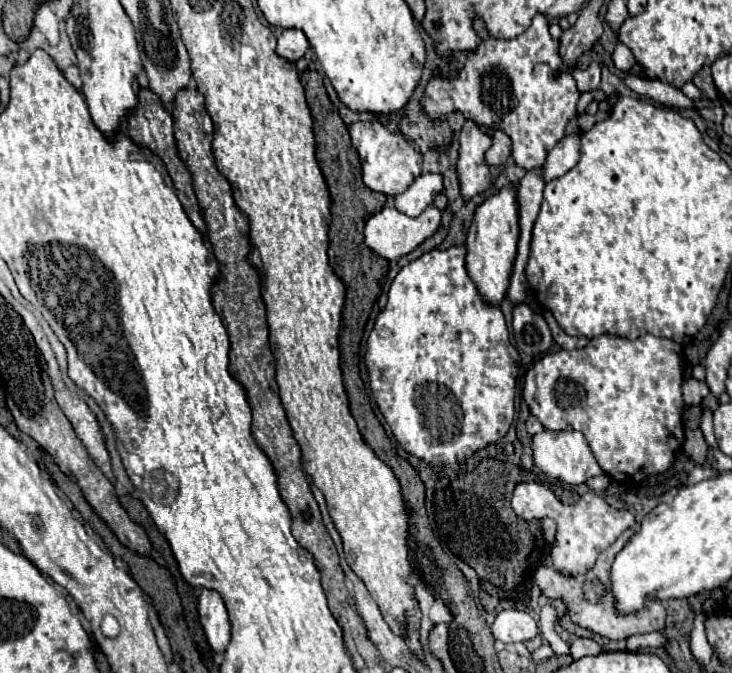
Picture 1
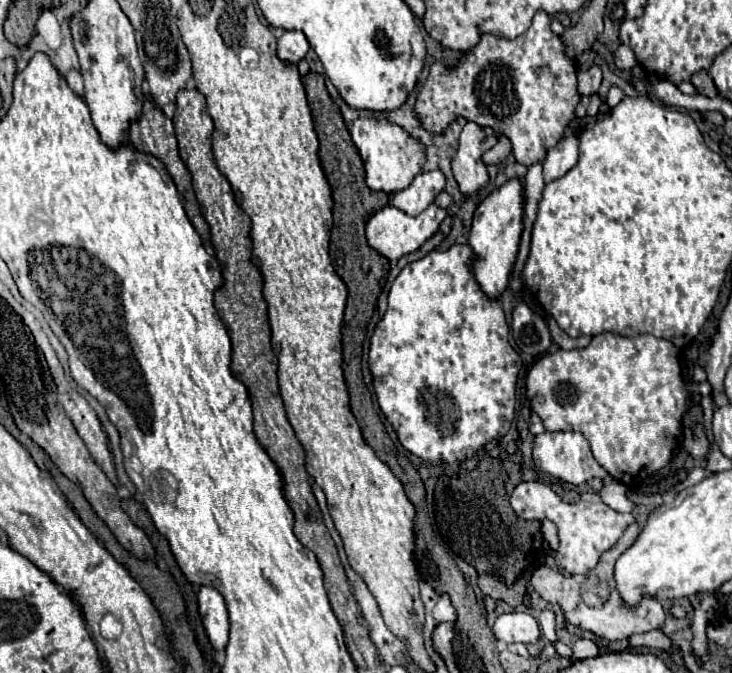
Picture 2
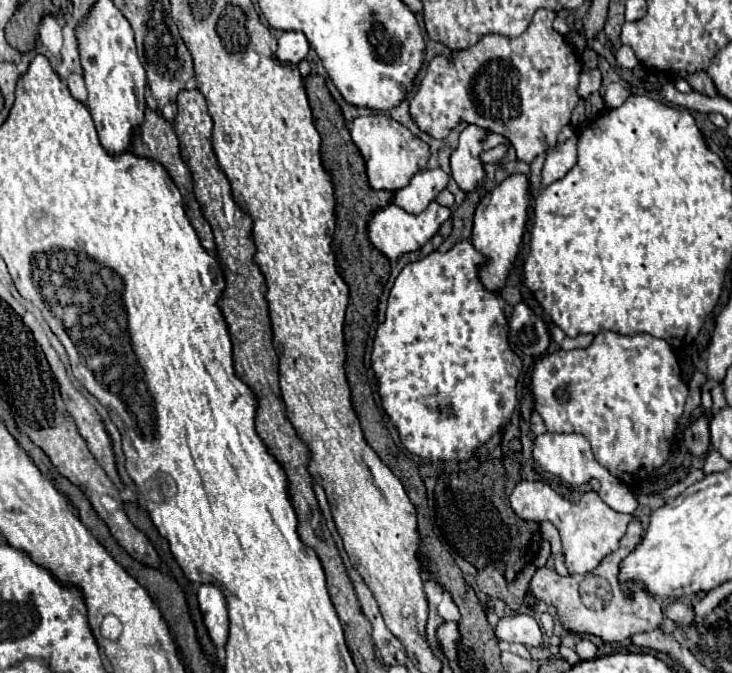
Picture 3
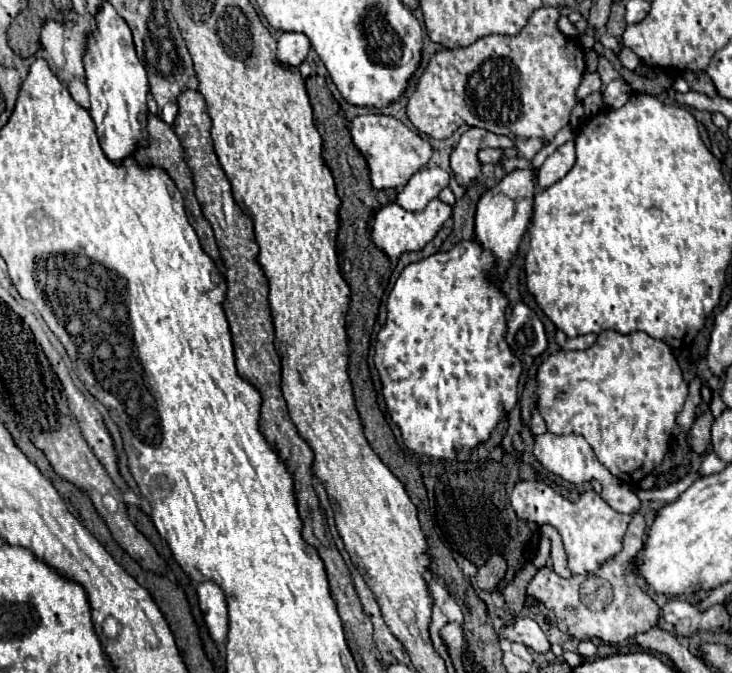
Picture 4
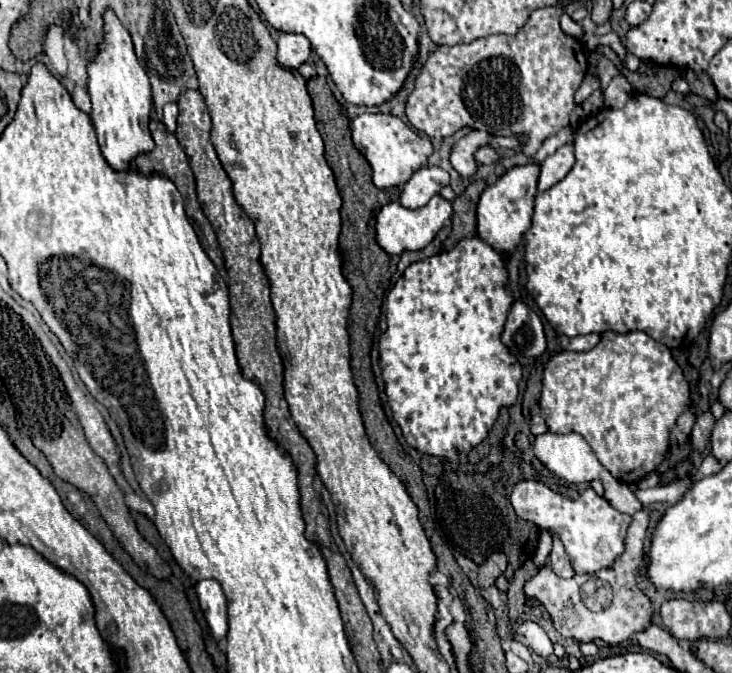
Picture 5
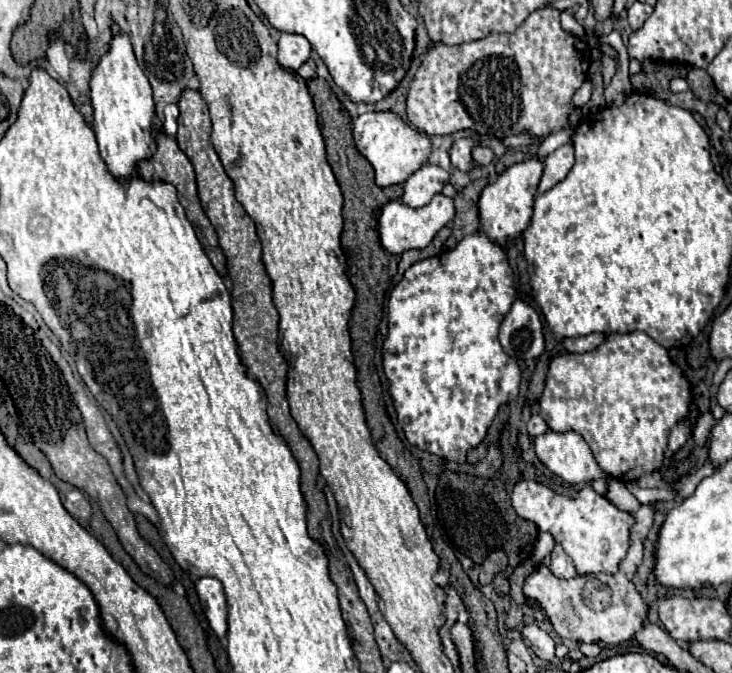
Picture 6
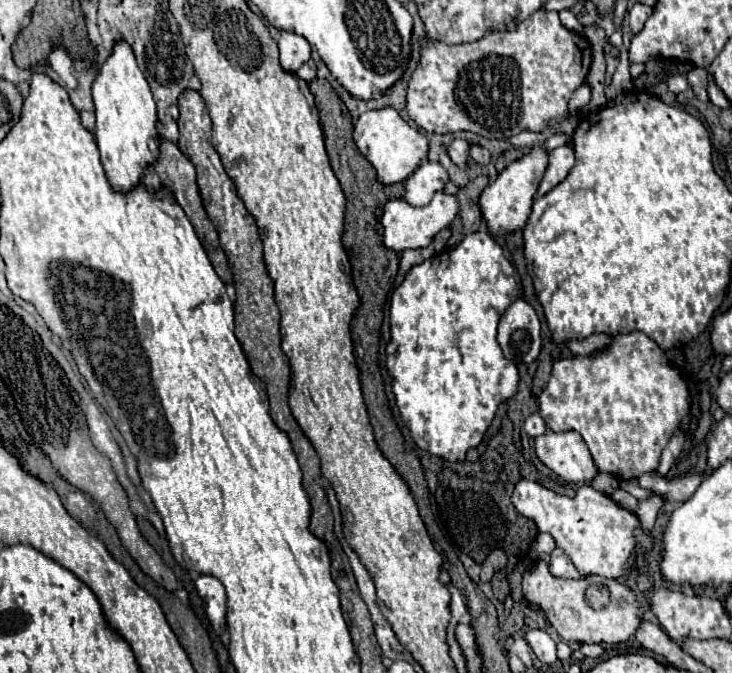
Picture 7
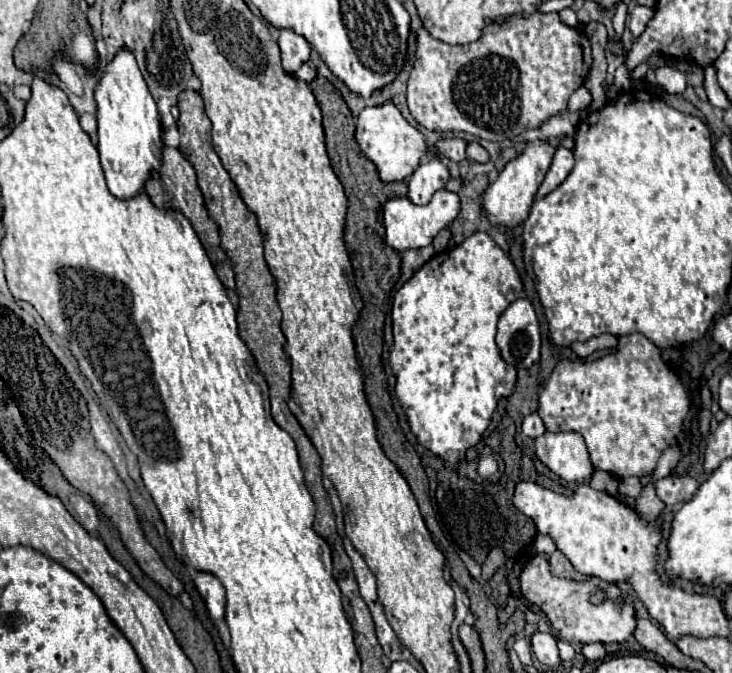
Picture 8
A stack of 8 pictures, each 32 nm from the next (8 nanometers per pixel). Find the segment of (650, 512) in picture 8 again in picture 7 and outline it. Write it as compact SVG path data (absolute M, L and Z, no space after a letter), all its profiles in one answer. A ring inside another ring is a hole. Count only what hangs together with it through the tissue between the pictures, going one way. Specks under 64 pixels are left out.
M650 496L648 500L640 502L640 506L638 506L638 510L636 510L636 518L640 520L640 528L642 528L644 532L652 530L660 506L662 506L662 498L658 498L658 496Z

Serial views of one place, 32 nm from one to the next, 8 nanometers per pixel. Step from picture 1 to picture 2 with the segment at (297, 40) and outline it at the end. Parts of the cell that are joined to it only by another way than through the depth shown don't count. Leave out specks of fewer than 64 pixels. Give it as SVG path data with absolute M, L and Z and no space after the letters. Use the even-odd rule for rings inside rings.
M286 30L280 38L278 38L278 58L296 64L298 60L302 60L306 56L306 52L310 50L310 44L304 36L304 32L300 30Z

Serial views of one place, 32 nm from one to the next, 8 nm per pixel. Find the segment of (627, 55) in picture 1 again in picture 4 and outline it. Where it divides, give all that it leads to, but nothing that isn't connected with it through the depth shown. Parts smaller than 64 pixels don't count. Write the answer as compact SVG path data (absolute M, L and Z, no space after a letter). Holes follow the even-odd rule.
M622 48L622 50L620 50L618 60L620 60L620 62L622 62L622 66L624 66L624 68L628 68L628 70L634 70L634 68L640 64L638 56L636 56L634 52L630 52L628 48Z

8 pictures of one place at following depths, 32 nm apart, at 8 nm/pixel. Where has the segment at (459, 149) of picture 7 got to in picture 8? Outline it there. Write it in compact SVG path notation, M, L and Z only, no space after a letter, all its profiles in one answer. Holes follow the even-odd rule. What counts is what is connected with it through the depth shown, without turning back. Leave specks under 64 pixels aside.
M452 138L452 140L442 140L436 144L440 148L440 152L444 156L448 156L454 162L462 162L466 160L466 142L460 138Z

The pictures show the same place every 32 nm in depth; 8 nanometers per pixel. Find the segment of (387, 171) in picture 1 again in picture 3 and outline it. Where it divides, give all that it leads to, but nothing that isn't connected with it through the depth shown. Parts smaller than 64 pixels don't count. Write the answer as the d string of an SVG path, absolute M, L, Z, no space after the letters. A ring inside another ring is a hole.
M360 116L352 122L350 134L366 162L368 184L374 190L394 192L404 188L412 180L412 176L422 170L420 166L426 166L430 156L426 142L422 142L408 128L404 128L402 124L388 116Z

